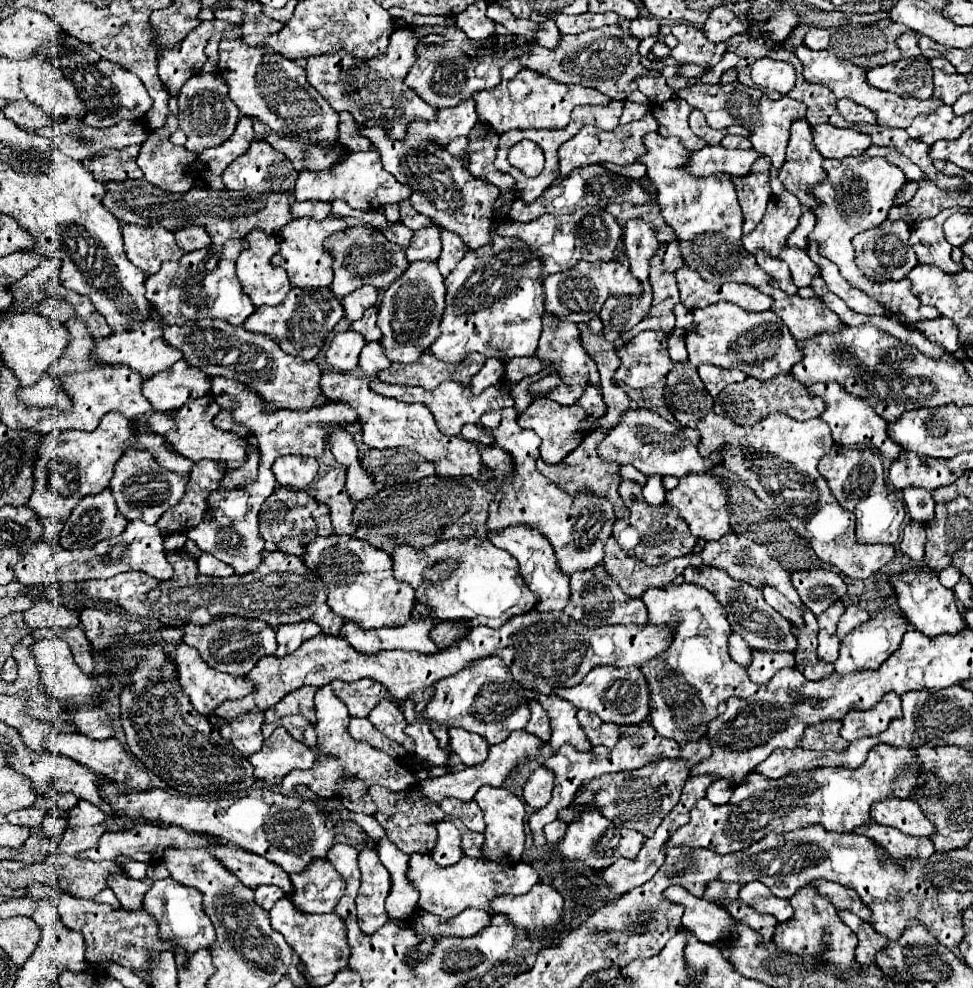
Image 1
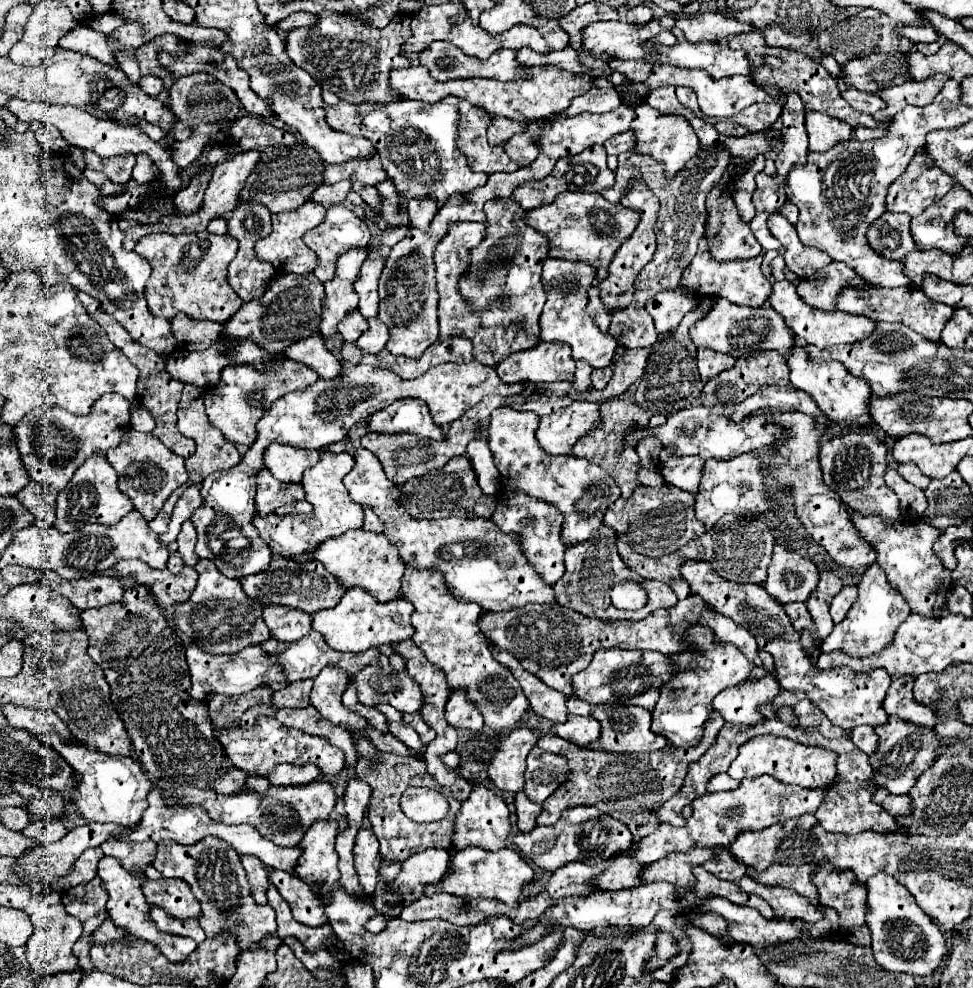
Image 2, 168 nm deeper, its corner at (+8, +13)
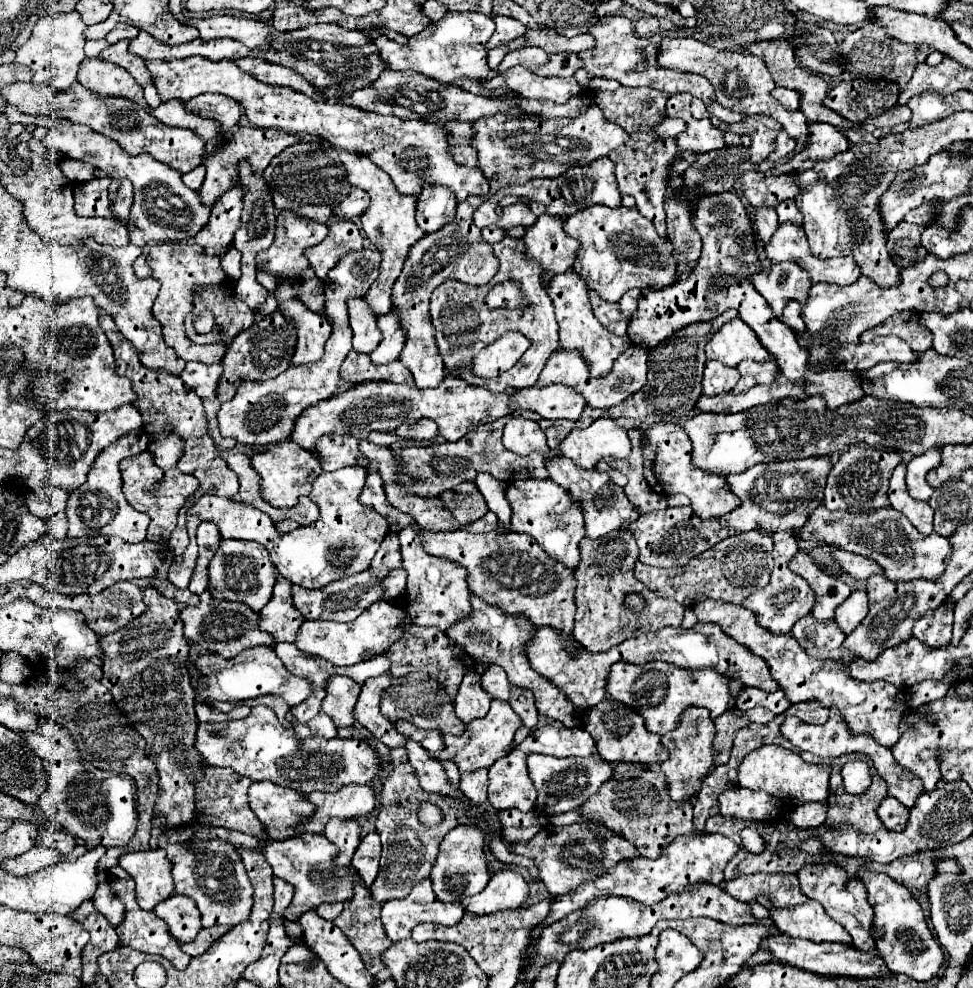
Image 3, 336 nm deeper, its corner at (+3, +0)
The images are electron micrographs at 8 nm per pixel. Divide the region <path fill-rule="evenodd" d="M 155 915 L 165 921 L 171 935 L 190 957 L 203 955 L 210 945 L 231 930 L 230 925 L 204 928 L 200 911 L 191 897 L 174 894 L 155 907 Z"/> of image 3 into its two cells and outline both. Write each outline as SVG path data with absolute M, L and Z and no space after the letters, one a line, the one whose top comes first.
M174 894L155 907L155 915L165 921L178 943L190 943L202 929L200 911L191 897Z
M230 925L210 926L209 928L202 927L193 942L180 944L181 949L184 950L184 953L187 953L190 957L203 955L214 941L225 936L231 928L232 926Z

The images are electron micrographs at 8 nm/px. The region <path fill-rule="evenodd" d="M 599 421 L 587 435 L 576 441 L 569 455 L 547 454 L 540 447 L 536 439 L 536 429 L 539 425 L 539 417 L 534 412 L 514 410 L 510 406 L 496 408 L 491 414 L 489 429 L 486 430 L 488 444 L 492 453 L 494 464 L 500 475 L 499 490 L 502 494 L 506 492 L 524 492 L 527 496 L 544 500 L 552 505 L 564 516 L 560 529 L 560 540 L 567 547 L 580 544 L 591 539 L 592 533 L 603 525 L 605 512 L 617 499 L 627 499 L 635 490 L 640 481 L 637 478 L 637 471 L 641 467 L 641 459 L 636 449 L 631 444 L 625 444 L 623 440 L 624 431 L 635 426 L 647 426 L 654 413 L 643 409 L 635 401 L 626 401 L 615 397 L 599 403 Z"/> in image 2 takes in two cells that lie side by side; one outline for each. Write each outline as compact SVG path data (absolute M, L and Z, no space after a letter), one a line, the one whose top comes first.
M620 397L599 403L599 413L600 417L597 425L591 431L588 431L587 435L575 442L569 455L584 458L592 462L592 464L600 466L604 472L615 480L616 485L620 488L621 494L619 498L627 499L633 494L633 490L640 485L637 471L641 467L641 459L634 446L625 444L623 434L629 427L635 425L636 427L647 426L654 413L643 409L635 401L626 401Z
M510 406L493 410L486 436L500 475L499 490L502 494L524 492L552 505L564 516L561 542L567 547L580 544L602 527L605 512L620 497L620 488L600 466L584 458L547 454L536 439L538 425L539 417L534 412L520 412Z

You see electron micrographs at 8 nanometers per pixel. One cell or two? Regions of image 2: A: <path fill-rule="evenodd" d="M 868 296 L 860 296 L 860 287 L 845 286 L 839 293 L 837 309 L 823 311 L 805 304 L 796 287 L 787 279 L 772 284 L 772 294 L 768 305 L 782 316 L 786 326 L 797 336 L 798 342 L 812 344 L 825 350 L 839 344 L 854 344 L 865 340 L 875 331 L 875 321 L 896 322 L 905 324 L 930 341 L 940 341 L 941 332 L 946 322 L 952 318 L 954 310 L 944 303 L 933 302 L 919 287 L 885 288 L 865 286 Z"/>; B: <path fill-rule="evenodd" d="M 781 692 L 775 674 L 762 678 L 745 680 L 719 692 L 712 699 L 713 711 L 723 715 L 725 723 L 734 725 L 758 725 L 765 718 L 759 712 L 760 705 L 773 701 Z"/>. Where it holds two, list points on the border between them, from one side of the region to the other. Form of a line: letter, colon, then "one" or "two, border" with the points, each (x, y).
A: two, border (837, 309), (865, 315), (874, 321)
B: one

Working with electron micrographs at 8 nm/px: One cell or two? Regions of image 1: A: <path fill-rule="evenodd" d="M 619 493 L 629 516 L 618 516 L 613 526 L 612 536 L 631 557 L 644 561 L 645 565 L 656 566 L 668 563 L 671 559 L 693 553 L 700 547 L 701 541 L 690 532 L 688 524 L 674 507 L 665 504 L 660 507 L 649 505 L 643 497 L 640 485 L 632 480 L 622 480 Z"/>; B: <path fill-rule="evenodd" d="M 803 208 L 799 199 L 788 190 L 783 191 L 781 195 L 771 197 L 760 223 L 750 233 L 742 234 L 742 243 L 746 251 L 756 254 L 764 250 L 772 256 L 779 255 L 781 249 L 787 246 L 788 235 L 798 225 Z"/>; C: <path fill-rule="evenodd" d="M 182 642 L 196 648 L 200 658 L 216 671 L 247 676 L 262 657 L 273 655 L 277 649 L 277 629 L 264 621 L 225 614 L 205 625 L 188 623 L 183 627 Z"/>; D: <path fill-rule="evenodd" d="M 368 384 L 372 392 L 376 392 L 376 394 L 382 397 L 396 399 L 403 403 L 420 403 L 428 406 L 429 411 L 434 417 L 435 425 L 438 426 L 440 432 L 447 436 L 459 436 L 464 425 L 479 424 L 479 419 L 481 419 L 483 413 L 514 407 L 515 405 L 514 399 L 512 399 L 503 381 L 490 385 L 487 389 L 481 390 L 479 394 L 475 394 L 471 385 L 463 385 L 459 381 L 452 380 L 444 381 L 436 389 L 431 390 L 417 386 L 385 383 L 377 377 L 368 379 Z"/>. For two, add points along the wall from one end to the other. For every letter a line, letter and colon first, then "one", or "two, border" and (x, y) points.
A: one
B: one
C: one
D: one

